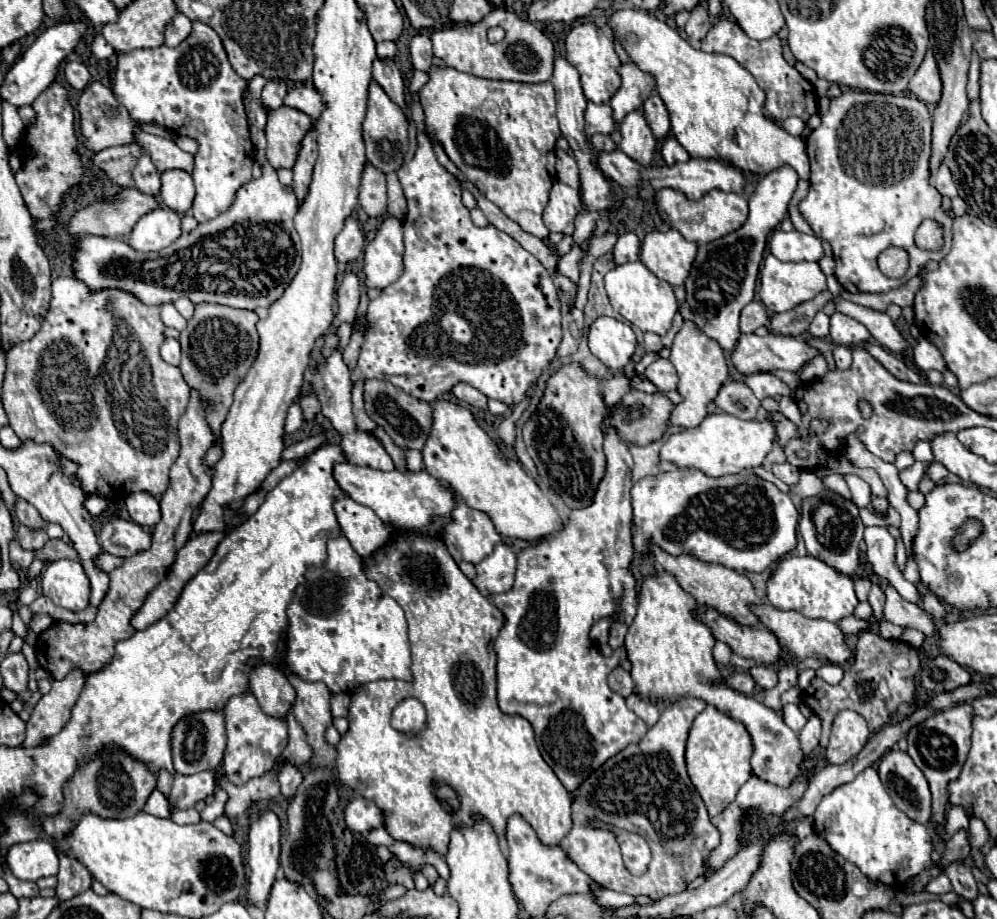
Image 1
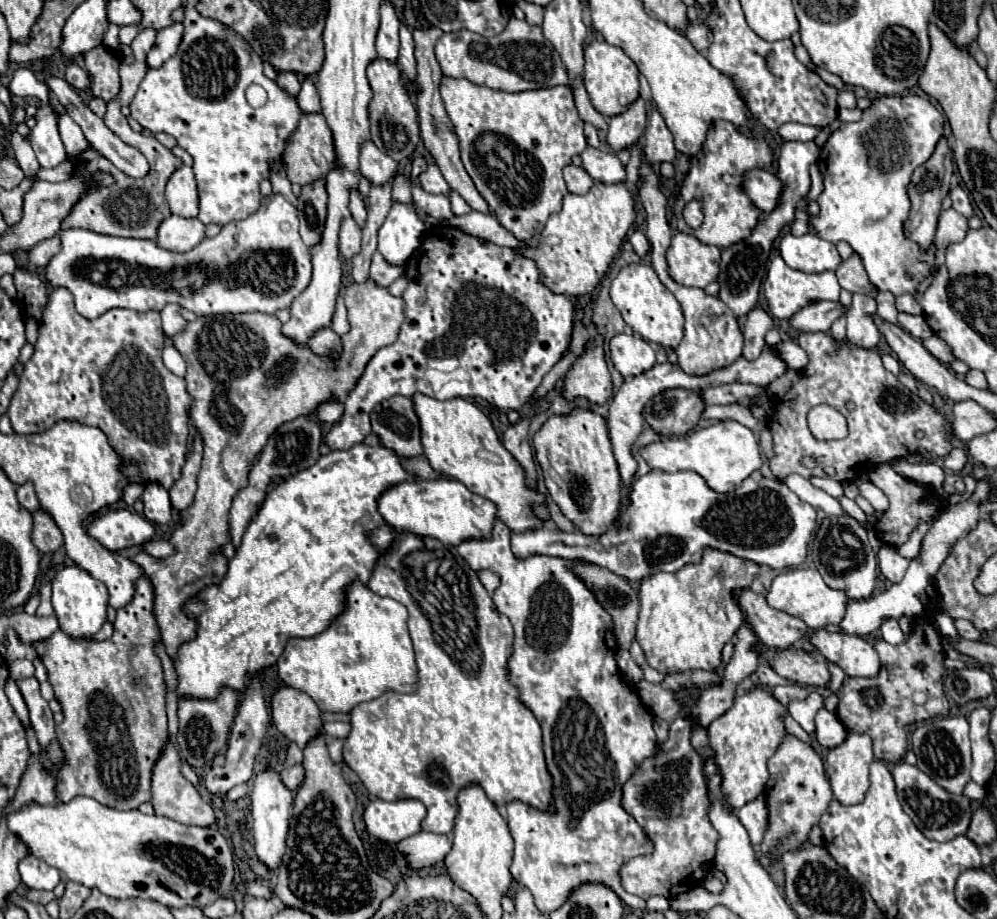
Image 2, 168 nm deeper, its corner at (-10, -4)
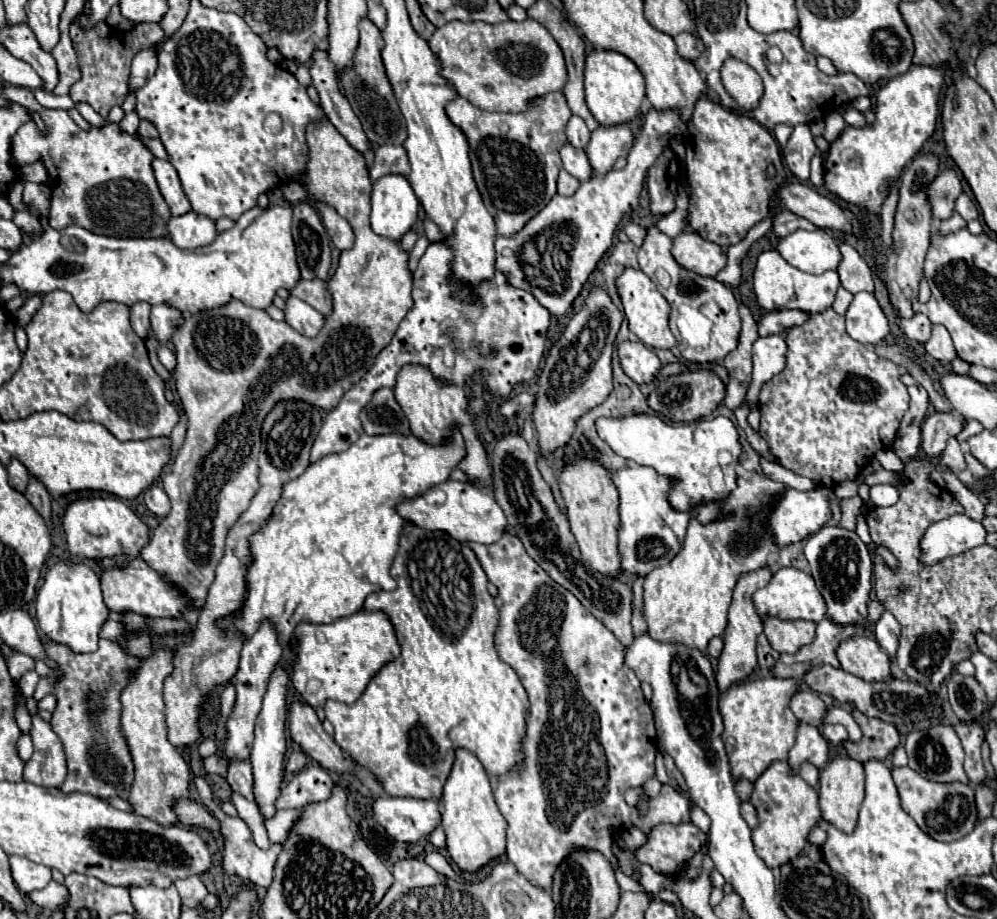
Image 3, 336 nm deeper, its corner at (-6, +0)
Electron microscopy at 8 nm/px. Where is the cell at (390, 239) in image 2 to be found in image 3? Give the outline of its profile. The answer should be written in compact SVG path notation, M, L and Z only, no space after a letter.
M386 175L374 181L370 225L374 233L398 241L416 221L420 203L404 175Z

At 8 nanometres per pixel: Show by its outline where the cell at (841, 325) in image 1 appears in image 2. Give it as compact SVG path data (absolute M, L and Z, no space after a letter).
M856 293L852 299L852 309L850 315L846 317L846 341L864 347L864 349L874 349L880 341L880 333L870 317L870 313L876 311L876 301L868 295Z

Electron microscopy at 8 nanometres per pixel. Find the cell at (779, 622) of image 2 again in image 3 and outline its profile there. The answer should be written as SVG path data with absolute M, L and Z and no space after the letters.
M770 617L764 625L764 633L778 653L796 653L800 647L814 641L816 623L812 621L780 621Z

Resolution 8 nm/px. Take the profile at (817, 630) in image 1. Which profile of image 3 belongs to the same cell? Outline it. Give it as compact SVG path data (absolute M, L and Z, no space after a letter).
M854 635L842 641L836 655L846 673L864 681L884 681L890 677L890 657L868 635Z

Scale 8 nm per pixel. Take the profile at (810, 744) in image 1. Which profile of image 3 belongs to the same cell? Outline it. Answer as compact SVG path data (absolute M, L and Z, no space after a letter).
M826 725L826 727L822 727L822 735L824 735L830 743L834 743L834 745L844 743L846 737L848 737L844 725Z

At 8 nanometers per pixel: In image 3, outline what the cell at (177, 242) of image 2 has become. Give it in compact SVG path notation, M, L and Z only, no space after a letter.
M194 211L180 217L172 217L168 221L168 233L174 245L182 249L196 249L202 245L210 245L210 241L214 241L214 237L218 235L216 221Z

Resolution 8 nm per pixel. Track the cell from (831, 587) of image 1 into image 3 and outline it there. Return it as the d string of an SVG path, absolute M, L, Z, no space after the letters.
M786 567L786 569L780 569L778 573L774 573L772 581L752 595L752 603L754 603L756 613L758 613L762 623L768 619L768 615L782 619L782 621L804 619L804 621L818 623L818 621L826 619L826 605L824 605L822 595L818 593L818 589L814 585L812 575L808 575L796 567Z

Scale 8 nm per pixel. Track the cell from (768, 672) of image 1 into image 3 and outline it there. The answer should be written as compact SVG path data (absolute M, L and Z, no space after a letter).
M798 691L794 697L792 697L792 703L790 703L794 715L806 723L806 725L812 725L812 727L820 727L822 723L822 717L826 713L826 705L824 701L814 693L814 691Z

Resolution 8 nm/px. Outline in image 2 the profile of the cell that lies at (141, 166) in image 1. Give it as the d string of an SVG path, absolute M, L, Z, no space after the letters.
M46 75L46 83L48 83L48 87L54 91L54 95L60 99L60 103L66 107L66 113L82 127L82 131L84 131L84 135L86 135L86 139L90 141L90 145L96 149L96 151L100 151L106 159L110 159L120 171L124 171L126 175L130 175L130 177L146 177L146 173L150 171L150 165L148 165L148 161L146 161L146 157L142 157L142 153L138 153L138 149L134 149L132 145L126 145L116 133L110 133L110 129L106 129L106 123L102 121L102 117L98 117L96 113L92 113L84 103L82 103L82 99L78 97L78 93L64 81L64 79L60 79L60 77L54 77L54 75Z

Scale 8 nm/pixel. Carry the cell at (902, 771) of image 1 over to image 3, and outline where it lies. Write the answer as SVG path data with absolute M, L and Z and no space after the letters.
M896 767L892 769L894 783L898 787L902 809L916 821L916 825L934 837L936 841L954 841L968 835L974 825L978 823L978 811L974 803L974 789L964 783L934 783L920 777L910 767Z

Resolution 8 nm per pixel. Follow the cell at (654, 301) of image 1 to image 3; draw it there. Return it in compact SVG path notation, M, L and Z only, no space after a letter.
M626 269L624 275L616 281L626 319L630 323L630 331L640 339L640 343L654 347L654 349L672 349L676 345L674 335L668 329L668 315L670 315L670 305L662 297L662 293L656 289L652 279L642 273L640 269Z

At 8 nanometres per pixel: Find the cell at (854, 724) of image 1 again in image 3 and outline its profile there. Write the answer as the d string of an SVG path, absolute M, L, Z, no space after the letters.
M834 757L826 769L820 771L820 811L822 819L834 825L836 829L842 829L844 833L852 833L858 821L858 809L864 801L864 767L858 761L852 761L850 757Z

